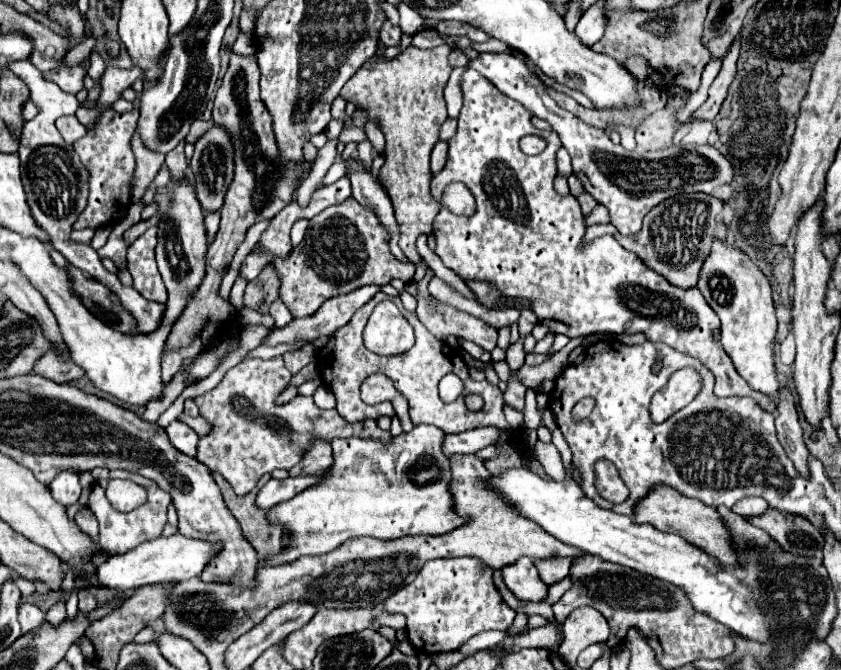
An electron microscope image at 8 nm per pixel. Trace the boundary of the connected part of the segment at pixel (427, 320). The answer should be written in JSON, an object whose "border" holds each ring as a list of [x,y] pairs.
{"border":[[[426,268],[426,276],[416,284],[418,286],[418,318],[426,324],[426,328],[440,340],[446,340],[448,336],[460,336],[464,340],[470,340],[484,348],[486,352],[492,352],[498,340],[498,330],[482,322],[480,318],[474,318],[466,312],[460,312],[450,306],[434,306],[432,296],[428,292],[428,282],[434,276],[430,268]]]}

